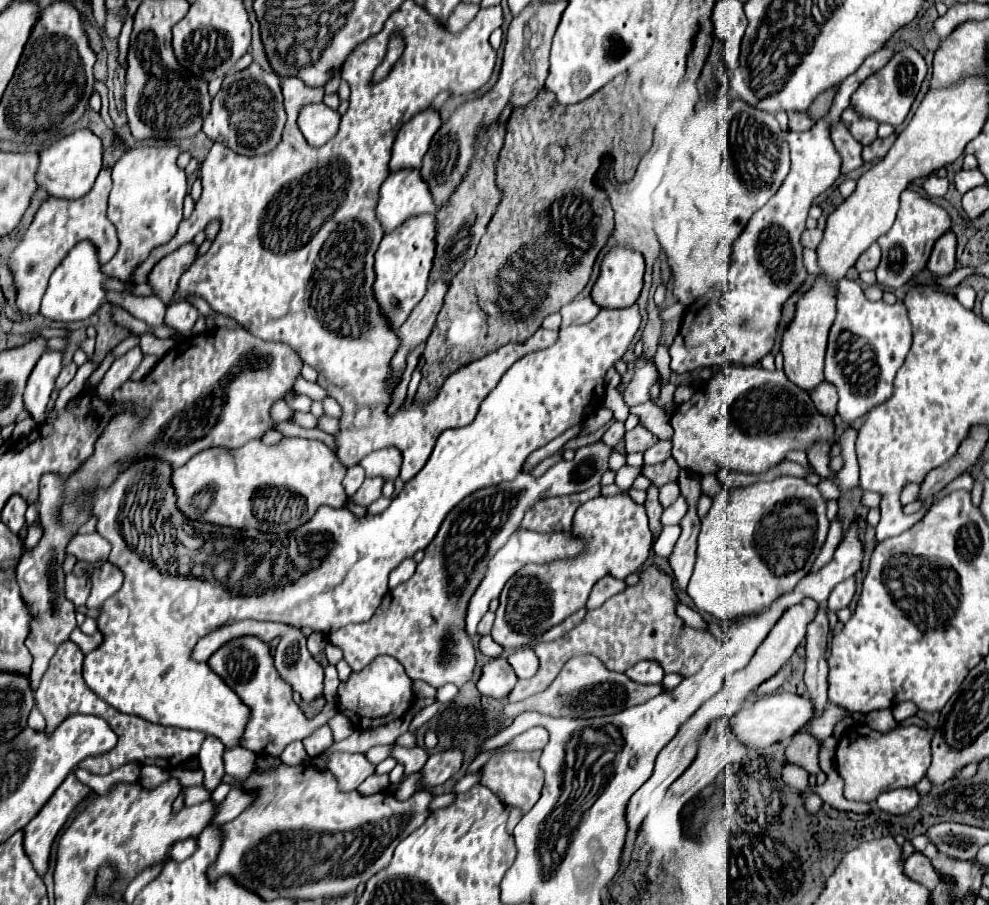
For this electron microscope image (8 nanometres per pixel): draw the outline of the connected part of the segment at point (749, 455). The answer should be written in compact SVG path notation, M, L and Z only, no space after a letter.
M722 366L722 368L706 382L706 386L702 386L700 390L696 390L694 396L692 396L688 402L680 404L680 406L674 410L674 414L672 414L672 418L670 418L670 424L672 424L672 428L674 428L674 436L672 436L672 458L678 462L680 468L688 468L690 472L702 474L702 476L704 476L704 474L716 474L720 468L728 468L728 470L736 470L736 472L746 472L746 474L760 474L760 472L766 472L770 466L782 462L784 456L786 456L786 452L788 452L790 448L800 448L800 450L804 450L804 448L808 448L810 444L814 444L814 442L818 442L818 440L834 442L834 420L822 416L822 414L814 408L814 404L810 402L810 396L808 396L806 392L798 390L792 382L788 382L788 378L784 376L782 370L770 372L770 370L764 370L762 366Z

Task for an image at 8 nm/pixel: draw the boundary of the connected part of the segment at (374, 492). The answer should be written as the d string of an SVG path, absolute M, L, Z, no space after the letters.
M366 478L360 490L350 498L350 502L370 506L374 500L382 496L382 486L384 486L384 478Z

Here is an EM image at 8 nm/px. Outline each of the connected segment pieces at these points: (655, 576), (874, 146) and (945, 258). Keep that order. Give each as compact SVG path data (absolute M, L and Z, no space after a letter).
M656 566L646 568L640 574L640 582L636 586L628 586L624 592L606 600L600 608L588 610L584 620L560 636L554 642L542 642L534 646L534 652L540 660L536 676L530 680L518 680L512 694L508 696L510 702L520 702L540 690L546 690L562 666L580 654L592 654L608 666L608 670L626 672L628 666L634 666L640 660L656 660L664 668L664 672L678 672L682 676L690 676L700 670L704 660L714 652L716 640L710 632L700 632L688 628L682 618L676 616L678 596L672 586L672 580L666 572L658 570Z
M888 136L884 140L874 140L872 144L864 146L864 150L862 150L864 162L876 162L876 160L884 158L886 152L888 152L888 148L894 144L894 140L896 140L896 136Z
M946 232L932 250L928 270L934 276L948 276L954 272L954 264L956 264L956 236L954 232Z

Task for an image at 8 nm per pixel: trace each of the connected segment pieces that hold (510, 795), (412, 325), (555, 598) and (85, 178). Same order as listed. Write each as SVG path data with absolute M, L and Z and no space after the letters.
M500 748L494 756L488 758L488 762L480 768L480 782L482 786L490 788L506 806L514 806L526 814L534 802L540 798L540 790L544 784L544 772L538 766L542 750L532 750L532 752L512 752Z
M436 280L434 284L428 286L428 292L424 294L424 298L420 300L420 304L412 310L412 314L408 316L408 320L398 328L398 336L402 340L400 350L396 352L394 360L392 360L392 370L402 370L406 366L406 358L408 354L424 340L428 340L436 316L442 308L442 300L444 294L448 290L448 284L444 280Z
M628 494L608 498L598 496L592 502L582 504L574 514L570 532L586 542L582 554L550 564L522 566L506 582L492 626L492 638L502 648L516 650L534 642L540 634L560 624L576 610L584 608L592 586L600 578L612 574L612 578L624 580L626 576L638 572L648 560L652 548L652 532L648 528L646 508L636 504Z
M76 130L72 136L60 138L40 152L40 168L38 168L38 184L50 196L56 198L82 198L94 186L98 172L102 170L102 140L94 136L90 130Z

